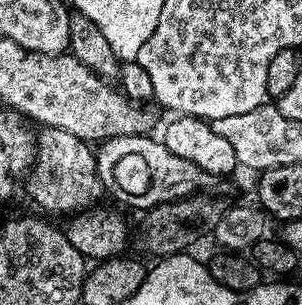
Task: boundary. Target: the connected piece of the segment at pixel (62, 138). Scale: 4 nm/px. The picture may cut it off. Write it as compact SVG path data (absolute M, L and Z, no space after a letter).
M43 128L38 132L40 134L37 134L37 145L33 150L33 165L29 170L31 179L27 182L27 190L31 193L32 200L41 209L48 210L43 211L48 215L71 216L94 207L98 203L95 201L105 194L95 168L95 150L83 139L64 130Z

